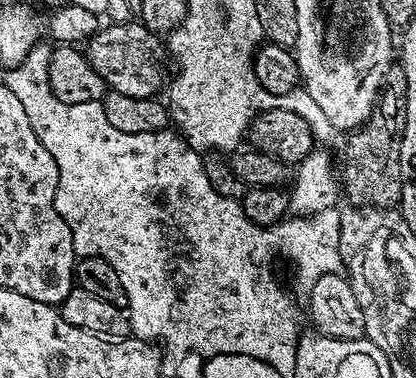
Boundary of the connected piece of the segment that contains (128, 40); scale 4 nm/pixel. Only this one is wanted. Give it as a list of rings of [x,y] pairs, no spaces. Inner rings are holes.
[[[139,20],[117,22],[108,24],[108,27],[105,25],[87,39],[86,53],[94,72],[102,76],[109,91],[126,96],[151,98],[161,93],[166,82],[164,66],[160,63],[162,42],[160,44],[156,38],[159,37]]]

